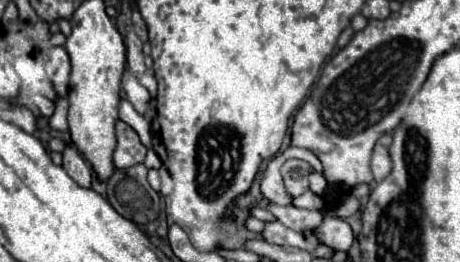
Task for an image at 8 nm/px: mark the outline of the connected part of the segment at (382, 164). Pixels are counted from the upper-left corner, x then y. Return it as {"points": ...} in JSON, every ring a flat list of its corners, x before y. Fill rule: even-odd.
{"points":[[383,135,375,149,373,149,373,159,371,159,371,169,373,169,373,177,375,181,383,181,389,173,391,173,391,157,389,157,389,145,393,143,391,135]]}

